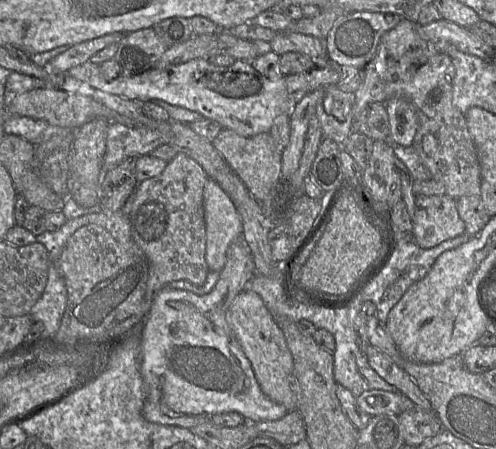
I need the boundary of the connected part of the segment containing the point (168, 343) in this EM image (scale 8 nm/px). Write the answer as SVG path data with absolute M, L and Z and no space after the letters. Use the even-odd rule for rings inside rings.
M239 237L230 244L226 253L225 266L219 272L219 280L216 283L214 289L210 293L199 296L191 292L169 288L168 286L164 286L159 292L156 293L156 295L153 298L152 304L150 306L150 310L146 315L143 326L140 330L141 351L142 351L142 361L141 361L140 371L145 384L145 401L142 409L142 415L147 421L163 425L179 426L190 429L201 423L211 421L211 418L214 415L221 413L237 412L245 418L245 421L272 421L281 419L289 412L285 406L272 401L262 392L254 375L252 365L249 359L245 356L233 331L231 330L227 322L227 312L233 300L239 293L241 293L245 289L248 289L248 282L255 275L256 275L256 268L249 247L245 243L243 237ZM180 322L186 324L187 333L185 335L174 334L174 328Z

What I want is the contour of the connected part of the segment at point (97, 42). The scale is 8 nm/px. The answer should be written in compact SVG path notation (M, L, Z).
M111 33L70 46L65 52L50 60L43 68L52 73L64 73L72 67L90 60L96 53L112 43L119 43L125 34Z

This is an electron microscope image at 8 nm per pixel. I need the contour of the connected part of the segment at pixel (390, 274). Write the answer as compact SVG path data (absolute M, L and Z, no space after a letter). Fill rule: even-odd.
M464 232L430 249L419 247L414 240L399 241L389 262L381 272L364 287L356 300L360 302L372 301L376 305L377 319L382 323L386 323L391 309L414 283L420 281L427 275L436 259L445 251L455 249L466 243L471 237L472 236Z

